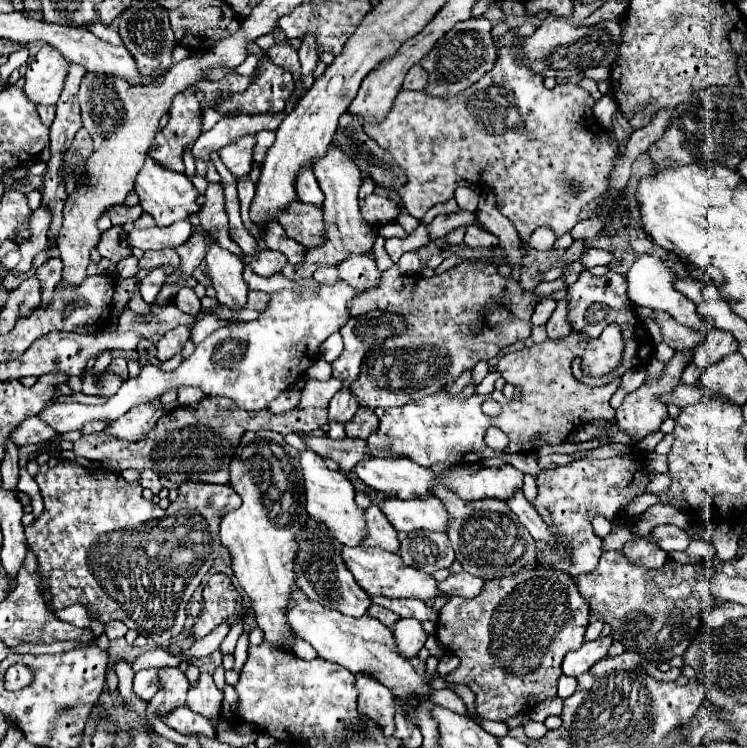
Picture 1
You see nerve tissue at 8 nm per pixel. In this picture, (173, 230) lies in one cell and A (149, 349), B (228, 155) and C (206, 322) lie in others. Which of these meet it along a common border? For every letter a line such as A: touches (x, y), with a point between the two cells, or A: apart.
A: apart
B: apart
C: apart

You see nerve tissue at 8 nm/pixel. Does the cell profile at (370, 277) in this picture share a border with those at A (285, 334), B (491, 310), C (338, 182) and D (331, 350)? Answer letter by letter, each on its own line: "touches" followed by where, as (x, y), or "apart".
A: touches (350, 284)
B: touches (373, 286)
C: touches (351, 254)
D: apart

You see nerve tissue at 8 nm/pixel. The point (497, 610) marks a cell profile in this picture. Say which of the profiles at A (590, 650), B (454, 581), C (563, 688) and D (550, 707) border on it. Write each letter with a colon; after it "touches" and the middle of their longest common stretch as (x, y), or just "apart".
A: touches (569, 652)
B: touches (469, 597)
C: touches (556, 684)
D: touches (542, 701)

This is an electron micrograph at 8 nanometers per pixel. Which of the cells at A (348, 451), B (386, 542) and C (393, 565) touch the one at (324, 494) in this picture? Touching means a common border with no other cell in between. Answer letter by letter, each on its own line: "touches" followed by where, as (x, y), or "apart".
A: touches (316, 453)
B: touches (365, 526)
C: touches (352, 546)

